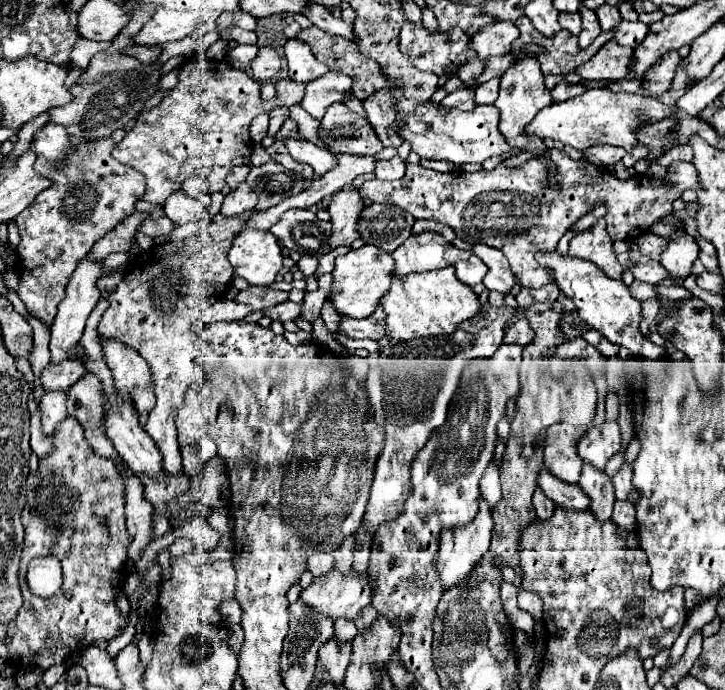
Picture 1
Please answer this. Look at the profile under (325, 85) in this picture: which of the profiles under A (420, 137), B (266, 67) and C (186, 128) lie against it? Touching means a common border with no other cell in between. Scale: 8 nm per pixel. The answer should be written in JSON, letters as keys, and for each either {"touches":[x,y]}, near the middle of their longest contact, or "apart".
{"A":"apart","B":"apart","C":{"touches":[303,94]}}

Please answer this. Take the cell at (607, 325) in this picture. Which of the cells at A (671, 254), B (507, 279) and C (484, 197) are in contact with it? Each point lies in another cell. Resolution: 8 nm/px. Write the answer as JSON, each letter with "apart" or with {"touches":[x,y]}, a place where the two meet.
{"A":"apart","B":"apart","C":{"touches":[542,265]}}

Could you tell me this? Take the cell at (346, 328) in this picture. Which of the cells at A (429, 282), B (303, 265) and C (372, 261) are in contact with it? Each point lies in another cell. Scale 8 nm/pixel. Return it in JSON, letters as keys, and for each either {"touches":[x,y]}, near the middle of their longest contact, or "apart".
{"A":{"touches":[384,319]},"B":"apart","C":{"touches":[359,318]}}

